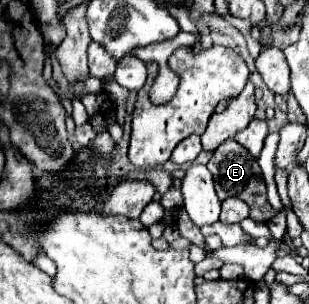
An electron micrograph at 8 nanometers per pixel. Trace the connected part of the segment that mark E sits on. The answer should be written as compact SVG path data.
M228 139L224 141L214 153L212 153L212 159L208 161L208 169L210 173L214 175L214 183L216 183L216 193L236 193L242 201L248 203L250 207L250 217L256 219L258 223L266 223L272 215L276 215L276 211L272 213L272 207L266 199L266 183L262 179L262 173L260 173L260 165L258 161L248 155L240 143L236 143L234 139Z

